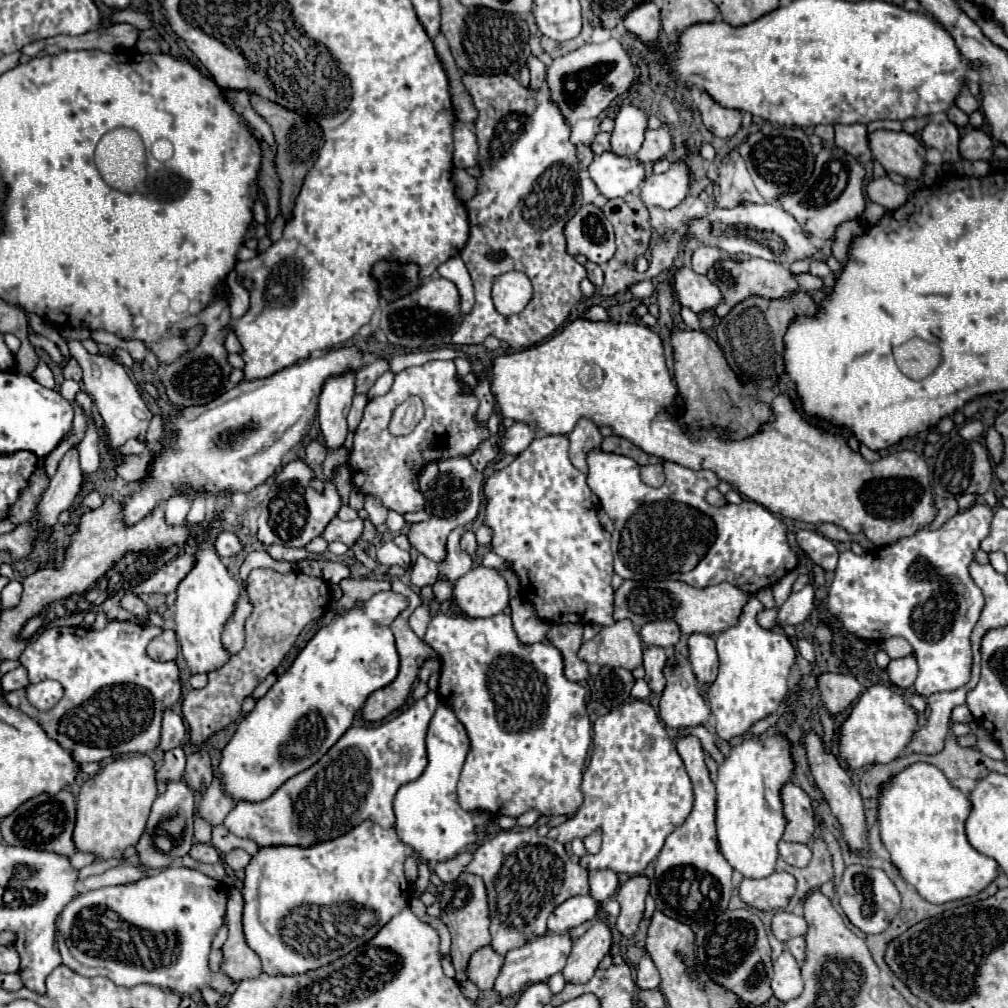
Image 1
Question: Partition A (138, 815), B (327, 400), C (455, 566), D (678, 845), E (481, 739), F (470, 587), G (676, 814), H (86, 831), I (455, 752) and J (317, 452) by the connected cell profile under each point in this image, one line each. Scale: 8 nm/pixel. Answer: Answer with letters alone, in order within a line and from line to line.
A H
B
C
D
E
F
G
I
J

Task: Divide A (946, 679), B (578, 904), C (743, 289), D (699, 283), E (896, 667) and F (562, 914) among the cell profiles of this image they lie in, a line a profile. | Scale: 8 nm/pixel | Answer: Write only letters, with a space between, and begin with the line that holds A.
A
B F
C
D
E

